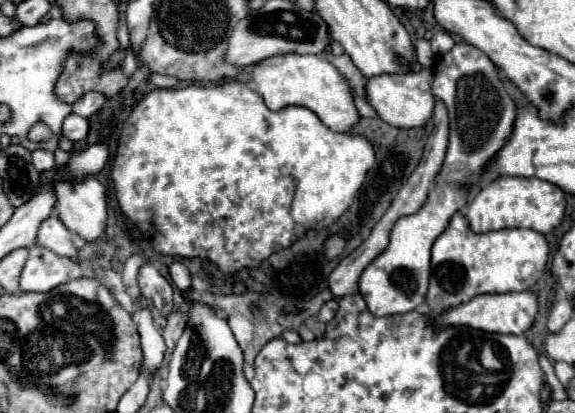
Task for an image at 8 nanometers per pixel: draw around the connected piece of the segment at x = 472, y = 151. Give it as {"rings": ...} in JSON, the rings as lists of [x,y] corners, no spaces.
{"rings":[[[457,42],[435,64],[433,94],[443,100],[449,110],[449,148],[441,174],[437,174],[435,186],[429,190],[427,202],[419,212],[397,220],[391,230],[389,246],[365,268],[359,278],[359,292],[375,316],[405,314],[425,304],[431,246],[435,238],[449,226],[451,216],[467,204],[469,194],[483,180],[485,168],[511,138],[517,106],[507,94],[503,80],[505,76],[491,62],[491,58],[467,42]]]}

